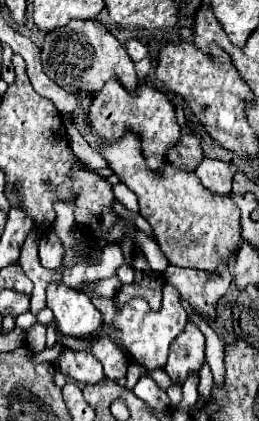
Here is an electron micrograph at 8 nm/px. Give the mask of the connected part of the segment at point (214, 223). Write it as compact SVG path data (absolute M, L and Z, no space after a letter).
M132 133L112 145L104 145L102 157L118 179L136 193L140 215L152 225L154 239L170 265L218 273L218 265L230 261L240 243L240 209L230 197L208 193L194 173L180 173L170 163L164 165L164 173L152 173L140 153L140 139L132 137Z

